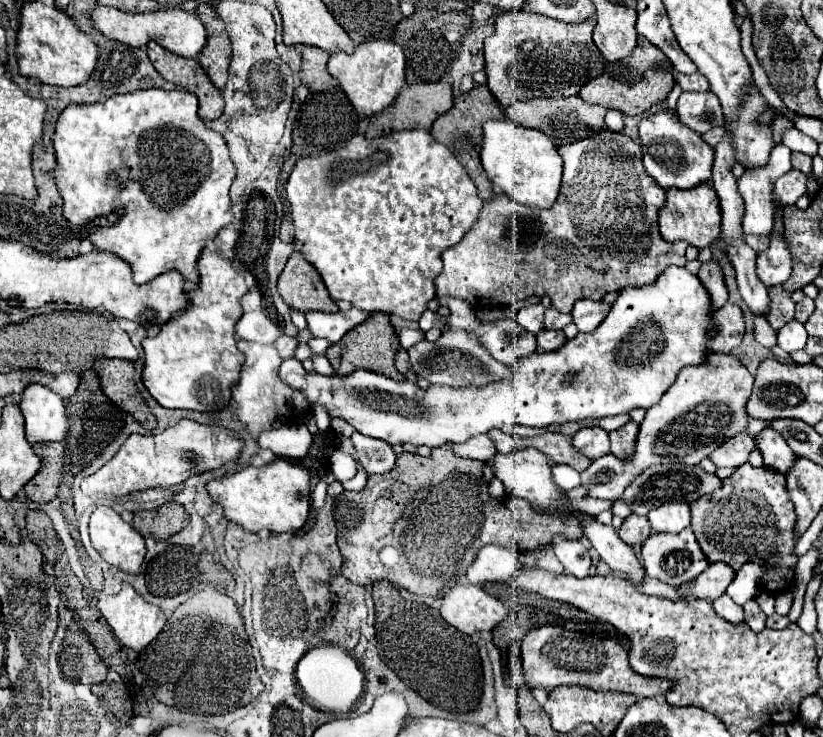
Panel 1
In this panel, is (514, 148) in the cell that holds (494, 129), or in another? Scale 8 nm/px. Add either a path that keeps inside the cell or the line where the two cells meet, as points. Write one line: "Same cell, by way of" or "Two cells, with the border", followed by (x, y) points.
Same cell, by way of (508, 135)

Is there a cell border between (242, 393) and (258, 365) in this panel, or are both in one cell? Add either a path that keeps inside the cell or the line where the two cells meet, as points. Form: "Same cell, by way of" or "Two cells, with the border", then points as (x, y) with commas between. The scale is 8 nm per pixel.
Same cell, by way of (255, 380)

